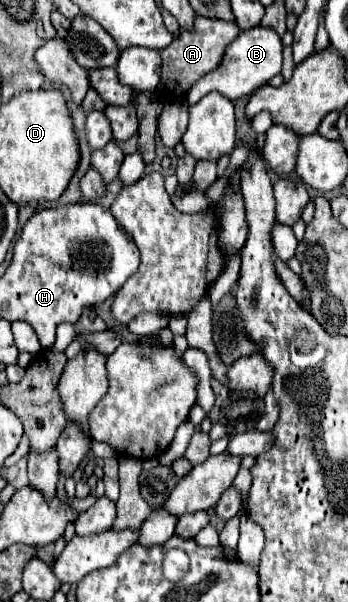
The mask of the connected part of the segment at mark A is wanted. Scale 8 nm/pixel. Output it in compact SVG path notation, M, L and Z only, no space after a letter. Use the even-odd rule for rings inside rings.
M203 16L195 18L195 30L193 32L185 32L181 30L173 42L161 50L161 58L163 58L163 80L161 84L171 84L175 82L175 100L185 98L187 90L191 88L191 84L195 84L201 76L205 76L205 72L211 72L213 68L217 68L217 64L221 62L221 56L227 48L227 44L231 44L237 34L241 30L237 28L235 22L225 22L225 20L209 20Z

